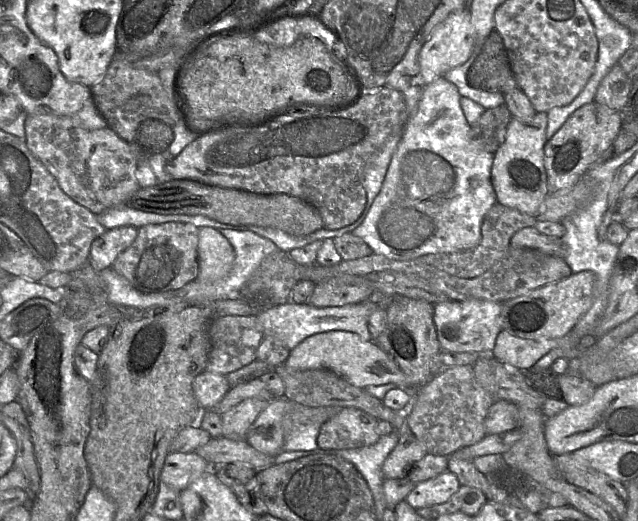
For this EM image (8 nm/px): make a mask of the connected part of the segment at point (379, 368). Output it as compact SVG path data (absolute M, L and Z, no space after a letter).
M334 330L311 335L301 341L283 363L291 369L327 369L360 388L393 383L410 391L408 378L391 356L375 341L364 341L358 334Z

